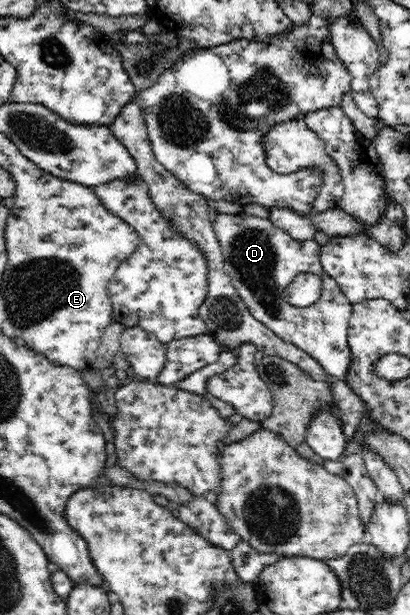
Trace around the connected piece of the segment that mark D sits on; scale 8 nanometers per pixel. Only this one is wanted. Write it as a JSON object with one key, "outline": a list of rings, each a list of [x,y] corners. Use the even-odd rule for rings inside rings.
{"outline":[[[244,212],[218,213],[213,229],[223,254],[224,270],[250,314],[282,340],[307,352],[330,376],[346,382],[352,360],[347,341],[352,303],[342,294],[336,281],[323,271],[318,243],[314,239],[300,242],[274,226],[270,219]],[[300,273],[320,275],[322,281],[319,300],[304,308],[291,305],[285,296],[285,288]]]}

